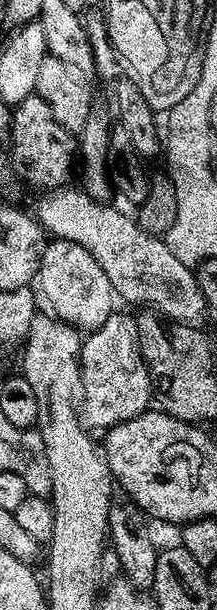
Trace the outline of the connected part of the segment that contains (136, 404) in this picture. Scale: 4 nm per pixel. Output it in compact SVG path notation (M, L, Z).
M115 310L104 324L79 345L81 420L88 429L106 430L114 424L137 418L153 400L153 381L139 349L139 335L132 313Z

